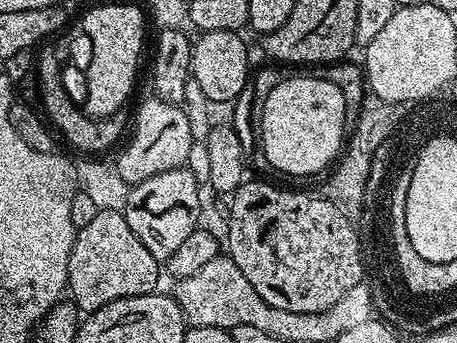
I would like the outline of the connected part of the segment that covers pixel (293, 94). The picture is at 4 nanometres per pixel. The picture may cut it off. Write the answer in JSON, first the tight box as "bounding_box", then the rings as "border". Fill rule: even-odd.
{"bounding_box":[257,75,345,177],"border":[[[314,75],[285,79],[265,99],[265,111],[258,114],[257,121],[263,136],[263,157],[277,172],[291,177],[322,174],[345,144],[345,95],[341,95],[341,87]]]}

